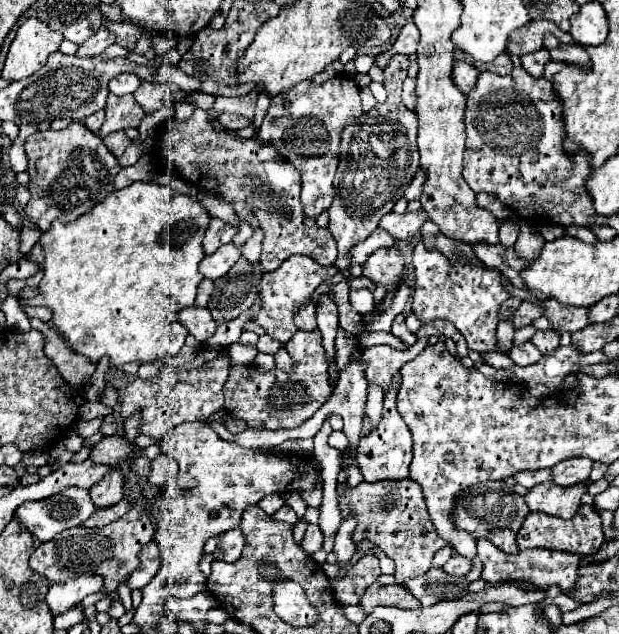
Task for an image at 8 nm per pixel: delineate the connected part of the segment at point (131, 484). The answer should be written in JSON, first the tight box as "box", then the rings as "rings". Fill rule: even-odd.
{"box":[30,458,154,594],"rings":[[[138,458],[134,462],[132,472],[126,478],[126,498],[132,502],[132,510],[118,518],[112,524],[106,524],[102,528],[70,528],[66,532],[60,532],[54,536],[50,542],[40,544],[34,554],[30,556],[30,568],[44,578],[48,578],[50,584],[66,582],[68,578],[76,574],[96,574],[104,582],[104,592],[106,594],[116,594],[120,582],[128,578],[138,566],[140,566],[140,550],[152,540],[154,536],[154,522],[146,508],[142,506],[144,496],[142,488],[138,484],[138,476],[148,476],[150,474],[150,462],[146,458]]]}

